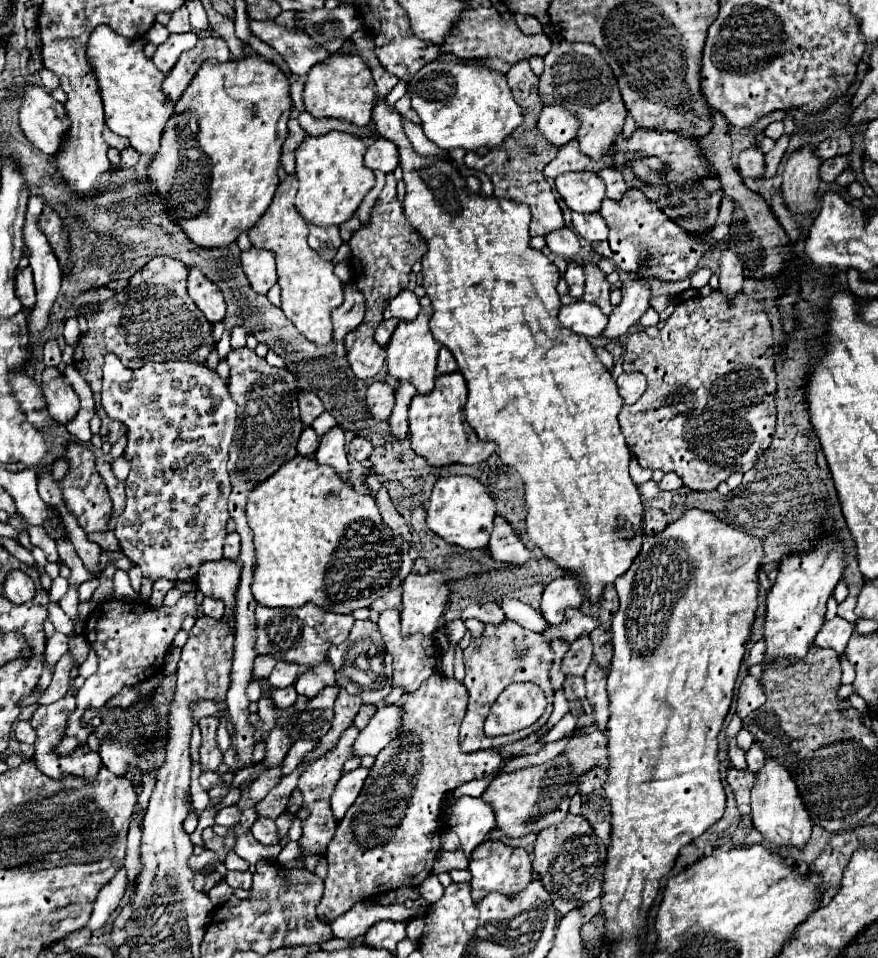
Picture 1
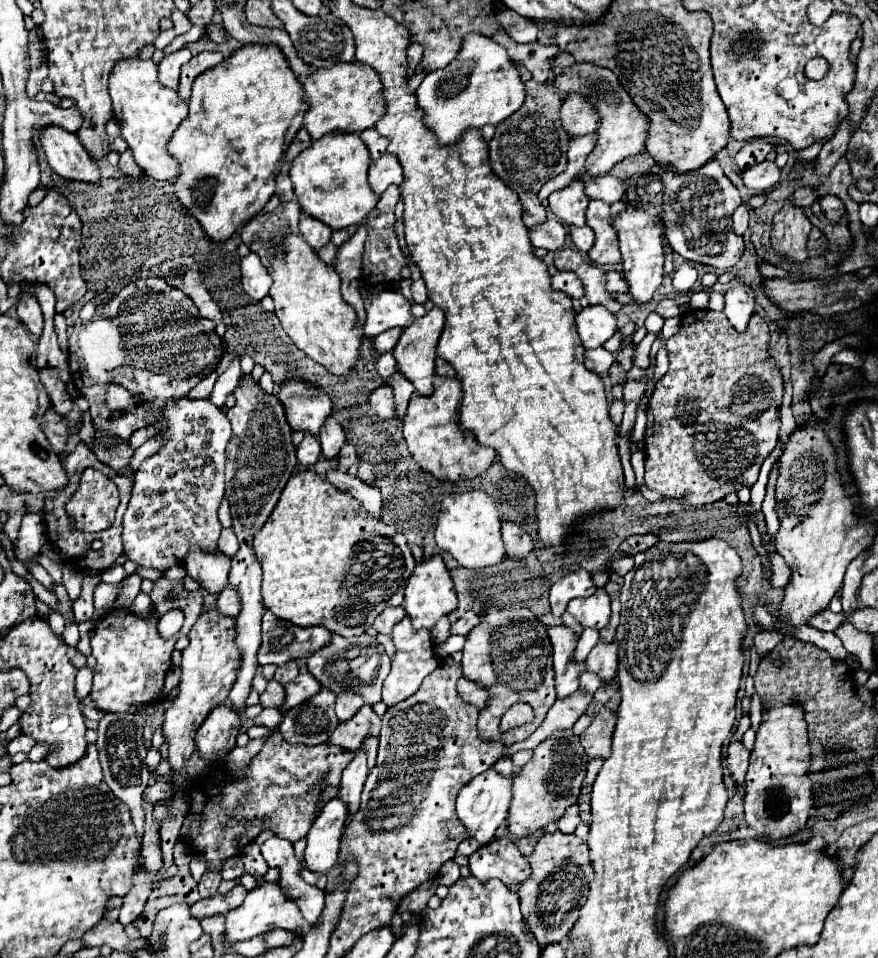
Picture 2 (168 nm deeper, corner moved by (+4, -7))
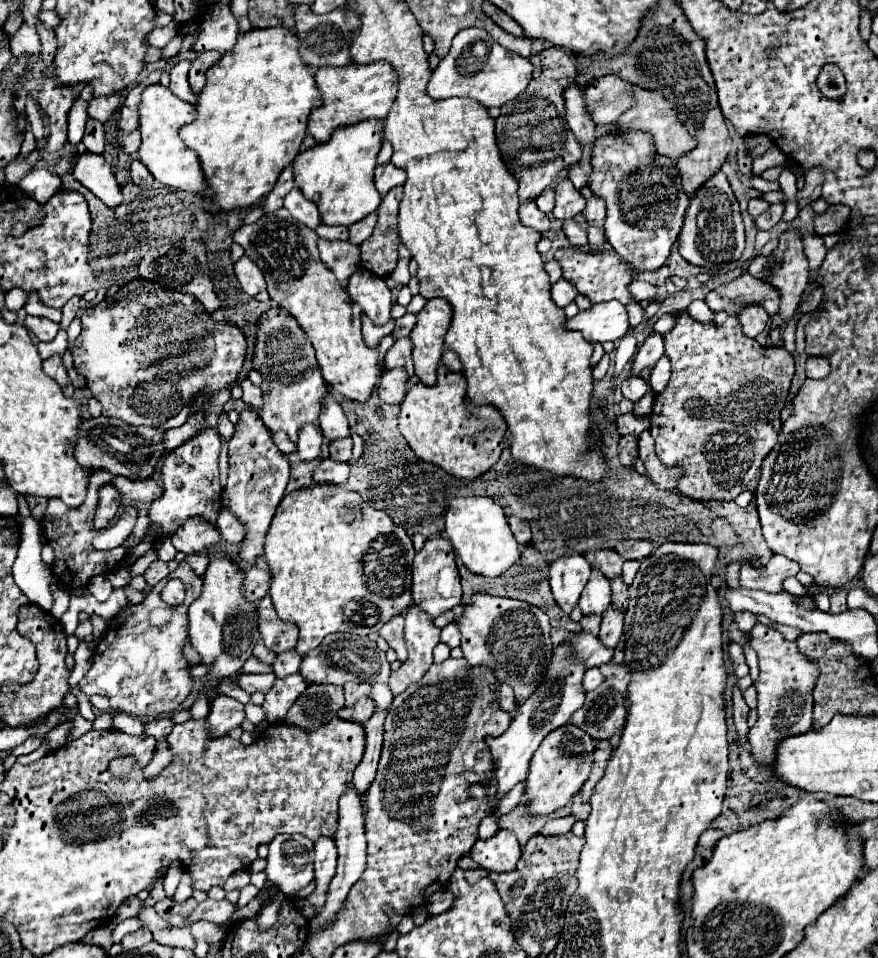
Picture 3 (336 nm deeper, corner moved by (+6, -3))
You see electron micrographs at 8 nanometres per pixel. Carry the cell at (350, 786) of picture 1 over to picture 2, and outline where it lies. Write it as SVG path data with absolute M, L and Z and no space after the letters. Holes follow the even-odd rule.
M331 798L323 808L321 816L313 822L307 834L305 866L311 872L327 874L337 864L339 842L345 828L347 806L341 798Z

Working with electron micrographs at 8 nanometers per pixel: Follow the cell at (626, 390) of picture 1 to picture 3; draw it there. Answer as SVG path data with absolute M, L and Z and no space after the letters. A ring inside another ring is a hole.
M653 334L649 336L643 346L639 346L637 354L633 356L633 364L631 364L631 374L633 376L641 376L641 372L645 370L653 370L655 362L663 356L665 348L663 348L663 336L661 334Z

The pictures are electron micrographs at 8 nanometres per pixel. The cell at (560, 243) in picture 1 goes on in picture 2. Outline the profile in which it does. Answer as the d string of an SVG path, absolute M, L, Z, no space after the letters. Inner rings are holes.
M547 218L539 226L529 228L529 240L535 248L545 248L545 250L553 250L553 252L561 250L565 244L565 236L567 236L565 228L553 218Z

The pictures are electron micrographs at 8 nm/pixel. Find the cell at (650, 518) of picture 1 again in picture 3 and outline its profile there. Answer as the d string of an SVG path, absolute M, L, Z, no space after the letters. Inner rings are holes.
M625 540L625 542L619 542L615 546L615 550L625 560L639 560L639 558L645 558L653 552L653 542L649 542L649 540Z

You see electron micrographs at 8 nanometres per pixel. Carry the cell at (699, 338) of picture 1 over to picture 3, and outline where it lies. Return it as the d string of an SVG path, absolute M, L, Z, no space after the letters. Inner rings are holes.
M681 312L681 316L677 318L677 324L669 332L665 332L665 352L671 358L673 372L671 372L671 380L665 386L665 390L655 394L653 410L651 410L651 416L649 416L649 420L651 420L649 432L655 440L657 458L669 468L681 468L683 470L681 478L677 480L677 492L685 498L701 500L701 502L707 502L707 500L735 500L735 496L741 494L743 490L749 490L751 494L755 494L757 492L757 482L759 482L759 476L761 476L761 462L765 460L765 456L777 444L777 436L779 436L779 430L781 430L779 412L781 412L781 408L787 400L791 378L793 378L793 354L787 352L785 348L777 348L777 346L773 346L773 348L765 346L763 348L755 338L743 336L739 320L735 316L729 316L725 320L725 324L717 326L717 324L701 324L699 320L691 318L687 312Z

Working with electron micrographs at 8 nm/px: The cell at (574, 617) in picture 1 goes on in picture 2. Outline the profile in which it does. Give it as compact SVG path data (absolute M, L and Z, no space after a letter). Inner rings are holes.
M599 588L589 598L571 600L567 610L581 622L581 626L593 626L593 628L601 630L609 622L611 598L609 598L609 594L603 588Z

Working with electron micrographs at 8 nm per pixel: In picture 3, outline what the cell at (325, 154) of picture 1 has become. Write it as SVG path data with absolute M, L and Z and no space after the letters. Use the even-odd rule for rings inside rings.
M363 120L337 128L327 142L299 152L293 160L295 184L307 200L317 204L323 224L351 226L377 210L381 194L373 184L373 170L383 144L381 126L381 120Z

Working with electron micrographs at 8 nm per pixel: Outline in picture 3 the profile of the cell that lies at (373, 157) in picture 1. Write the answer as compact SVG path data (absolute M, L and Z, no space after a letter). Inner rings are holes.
M391 162L379 164L375 168L375 186L381 196L385 196L393 186L401 186L405 182L405 170L393 166Z

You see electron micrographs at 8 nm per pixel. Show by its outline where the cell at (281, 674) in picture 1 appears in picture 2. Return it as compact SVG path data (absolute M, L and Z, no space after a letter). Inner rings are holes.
M287 662L287 666L277 668L277 672L275 672L273 678L275 678L277 682L281 682L281 684L287 684L287 682L295 680L297 674L299 674L299 666L297 666L297 662Z

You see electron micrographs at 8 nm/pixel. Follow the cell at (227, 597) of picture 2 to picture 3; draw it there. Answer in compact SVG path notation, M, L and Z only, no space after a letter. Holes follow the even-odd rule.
M257 566L249 568L249 570L245 572L243 586L241 586L243 598L245 598L247 602L257 602L257 600L261 600L261 598L267 594L267 590L269 590L269 578L271 578L269 572L263 572L263 570L257 568Z

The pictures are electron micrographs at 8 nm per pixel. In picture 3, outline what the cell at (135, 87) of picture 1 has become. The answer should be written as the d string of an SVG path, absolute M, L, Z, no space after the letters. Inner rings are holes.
M151 84L143 90L141 104L139 104L141 146L137 150L137 158L147 166L147 170L153 174L157 182L169 188L179 188L179 190L187 190L195 194L205 190L203 170L199 166L197 154L191 148L187 148L177 134L179 128L183 124L193 122L193 118L195 118L195 106L173 96L165 86Z

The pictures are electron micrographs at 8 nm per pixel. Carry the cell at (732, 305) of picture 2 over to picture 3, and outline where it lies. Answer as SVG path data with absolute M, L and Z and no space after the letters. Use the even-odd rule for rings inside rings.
M749 304L739 312L739 322L743 328L743 334L749 338L755 338L767 324L769 314L765 312L765 308L759 304Z

